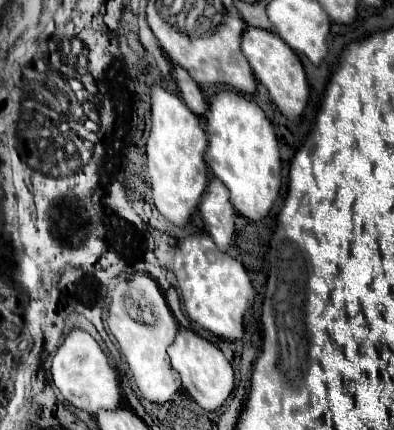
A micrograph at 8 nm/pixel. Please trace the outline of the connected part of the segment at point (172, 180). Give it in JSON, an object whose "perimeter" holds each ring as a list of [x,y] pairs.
{"perimeter":[[[159,85],[151,87],[151,135],[147,139],[147,167],[151,175],[153,203],[161,215],[173,225],[187,225],[193,211],[199,207],[201,195],[209,181],[209,169],[205,165],[207,133],[201,121],[179,95],[165,91]]]}

